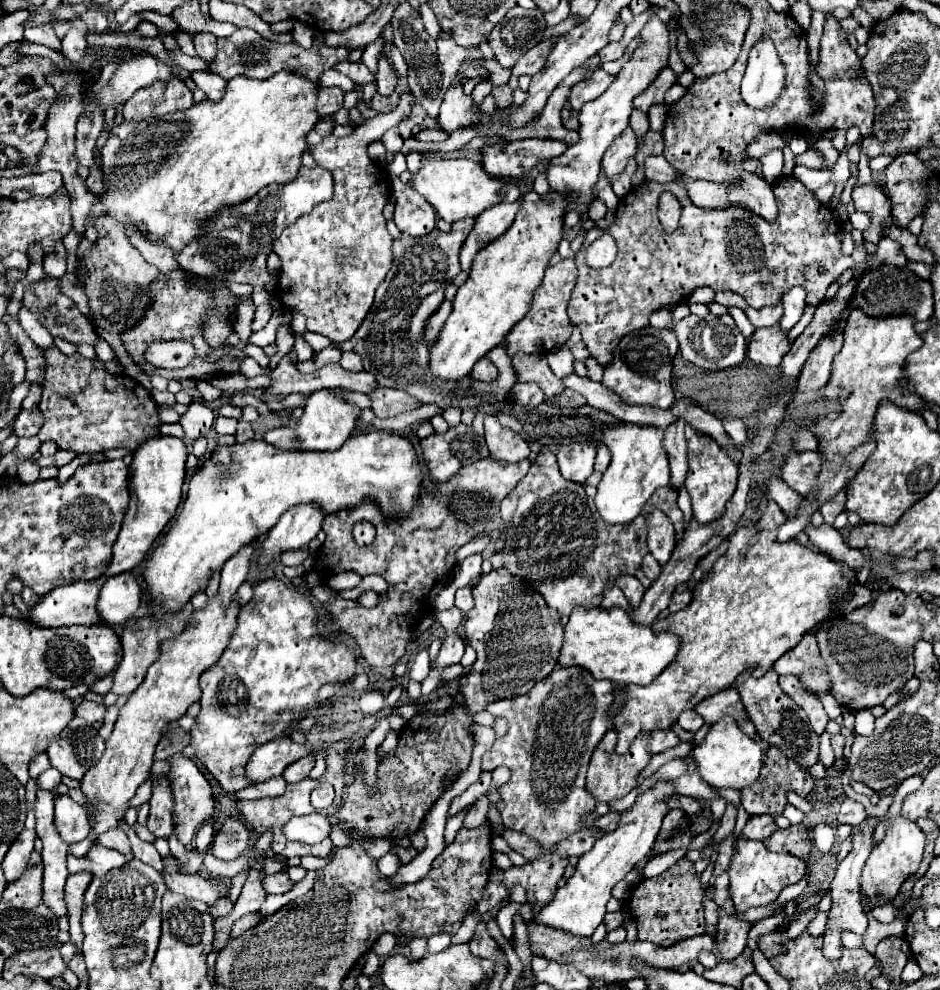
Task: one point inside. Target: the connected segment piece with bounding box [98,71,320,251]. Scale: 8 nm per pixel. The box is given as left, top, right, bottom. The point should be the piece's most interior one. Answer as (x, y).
(170, 175)

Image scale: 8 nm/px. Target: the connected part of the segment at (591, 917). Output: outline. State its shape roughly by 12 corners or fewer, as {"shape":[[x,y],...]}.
{"shape":[[668,779],[638,795],[536,923],[592,937],[612,887],[648,855],[672,809]]}

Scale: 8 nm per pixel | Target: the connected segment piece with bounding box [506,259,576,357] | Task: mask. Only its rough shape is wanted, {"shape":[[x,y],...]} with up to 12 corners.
{"shape":[[574,259],[546,269],[506,353],[550,353],[570,339]]}

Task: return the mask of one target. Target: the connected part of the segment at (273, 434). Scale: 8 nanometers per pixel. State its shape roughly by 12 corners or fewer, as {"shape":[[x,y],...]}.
{"shape":[[280,427],[264,433],[278,449],[296,449],[296,431]]}

